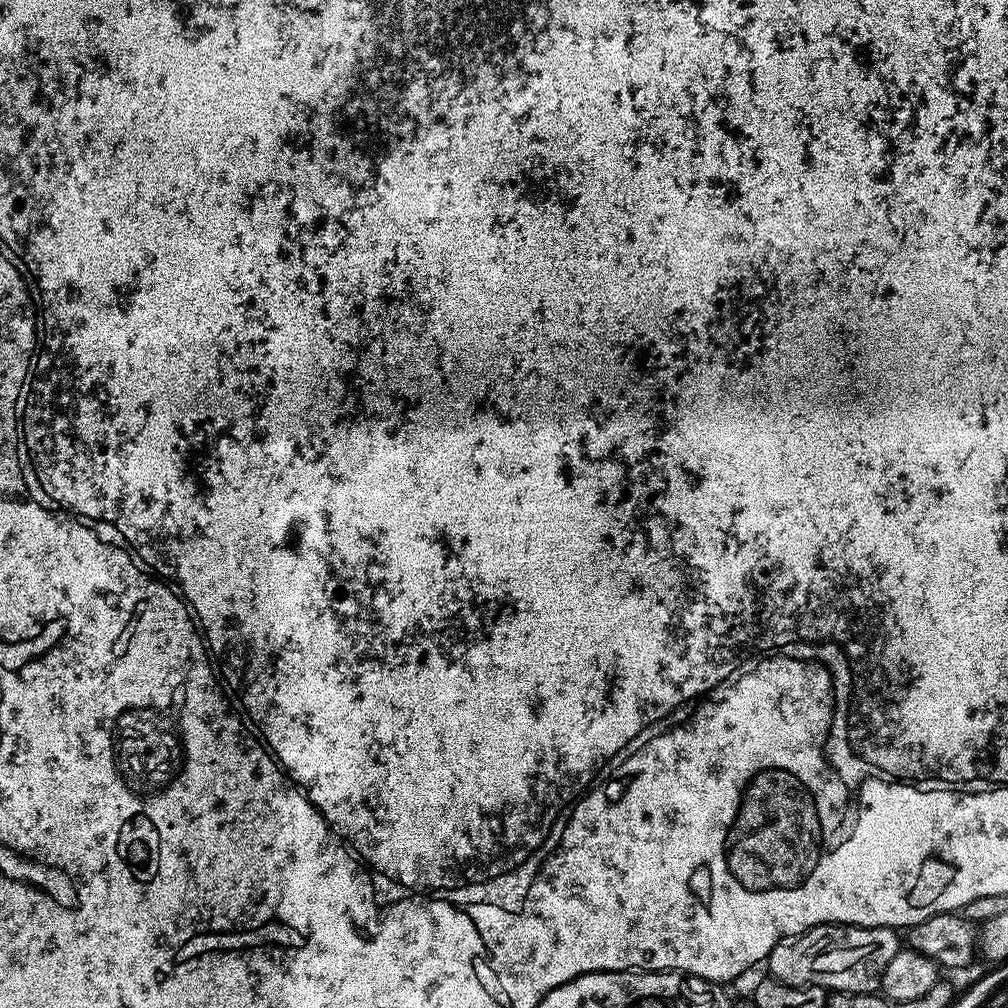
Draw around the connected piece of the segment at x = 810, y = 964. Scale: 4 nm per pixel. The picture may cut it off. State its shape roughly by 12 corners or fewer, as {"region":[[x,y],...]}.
{"region":[[819,924],[781,942],[767,975],[876,992],[902,950],[895,928]]}

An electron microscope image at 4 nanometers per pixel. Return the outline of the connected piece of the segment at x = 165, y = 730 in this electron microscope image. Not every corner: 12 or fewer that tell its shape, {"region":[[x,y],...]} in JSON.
{"region":[[137,708],[120,717],[120,775],[162,794],[188,772],[179,727]]}

